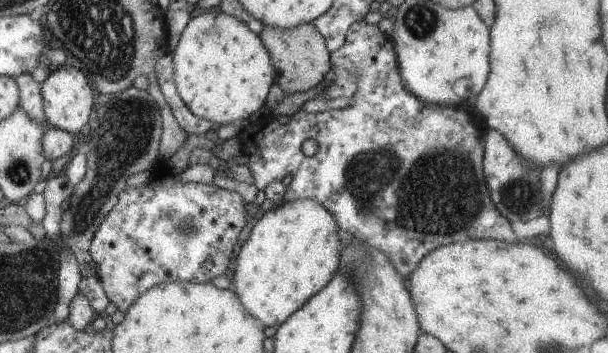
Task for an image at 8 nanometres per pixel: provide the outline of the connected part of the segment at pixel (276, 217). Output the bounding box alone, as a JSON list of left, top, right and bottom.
[231,198,341,327]

